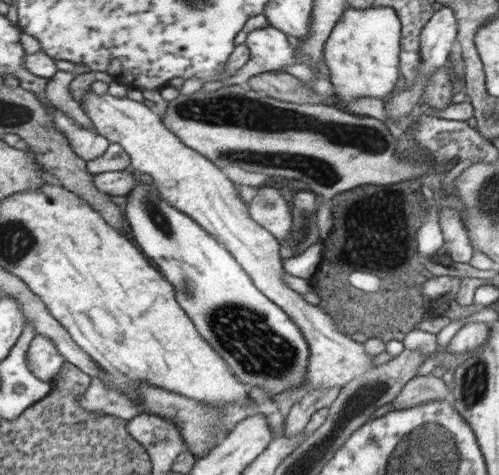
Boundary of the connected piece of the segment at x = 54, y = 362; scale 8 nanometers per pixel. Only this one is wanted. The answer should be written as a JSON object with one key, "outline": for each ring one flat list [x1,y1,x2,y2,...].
{"outline":[[35,334,27,349,27,366,38,379,52,383,64,362,64,356,49,337]]}

